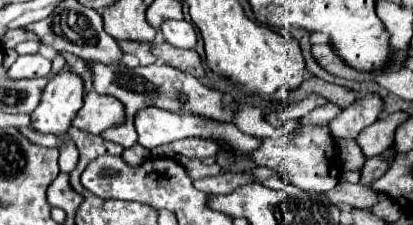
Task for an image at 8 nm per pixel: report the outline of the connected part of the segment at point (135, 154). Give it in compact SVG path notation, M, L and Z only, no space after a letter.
M135 144L131 150L127 150L127 154L129 156L121 156L129 166L139 166L139 164L143 164L147 158L149 158L149 152L147 150L143 150L143 146L139 146L139 144Z

